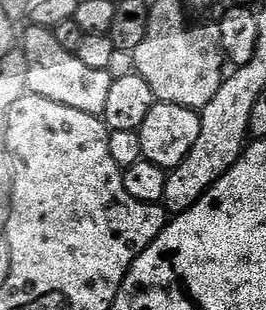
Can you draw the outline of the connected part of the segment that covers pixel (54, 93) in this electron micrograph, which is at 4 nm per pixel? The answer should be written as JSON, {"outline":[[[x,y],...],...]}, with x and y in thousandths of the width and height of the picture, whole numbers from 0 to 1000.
{"outline":[[[128,84],[105,94],[79,116],[79,165],[102,194],[102,297],[120,310],[184,316],[184,329],[229,329],[229,342],[274,342],[274,355],[320,355],[320,368],[383,368],[421,261],[402,223],[335,226],[271,158],[263,168],[207,119],[218,113],[195,94]]]}

